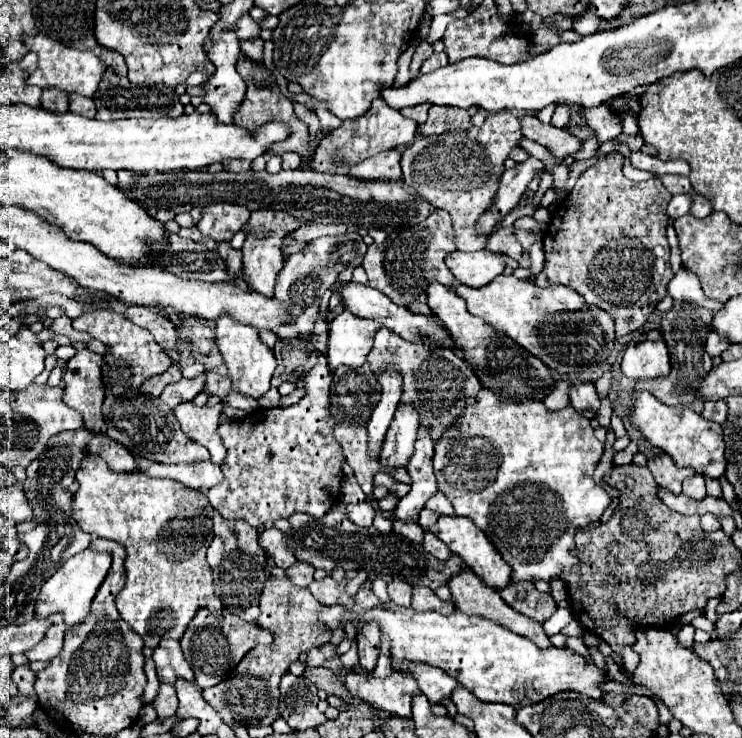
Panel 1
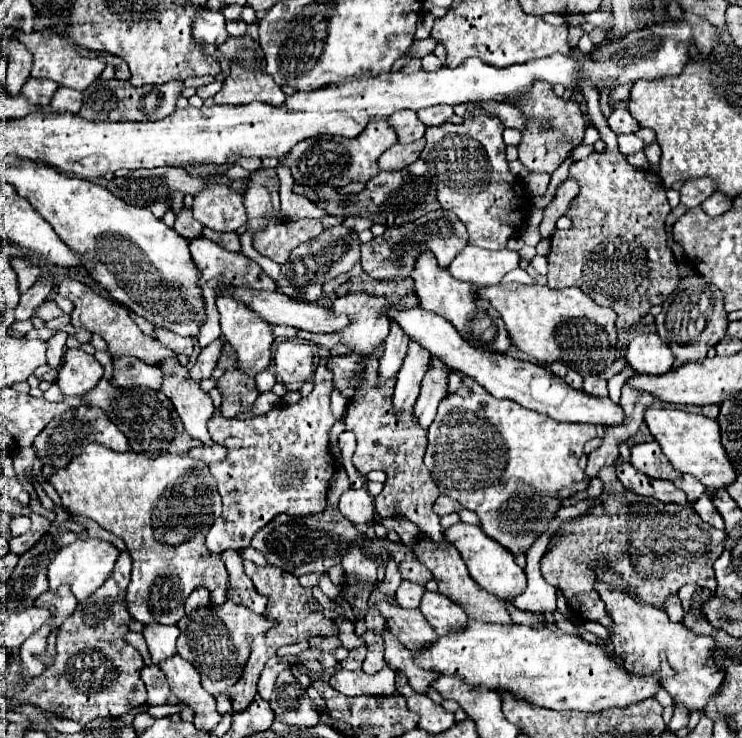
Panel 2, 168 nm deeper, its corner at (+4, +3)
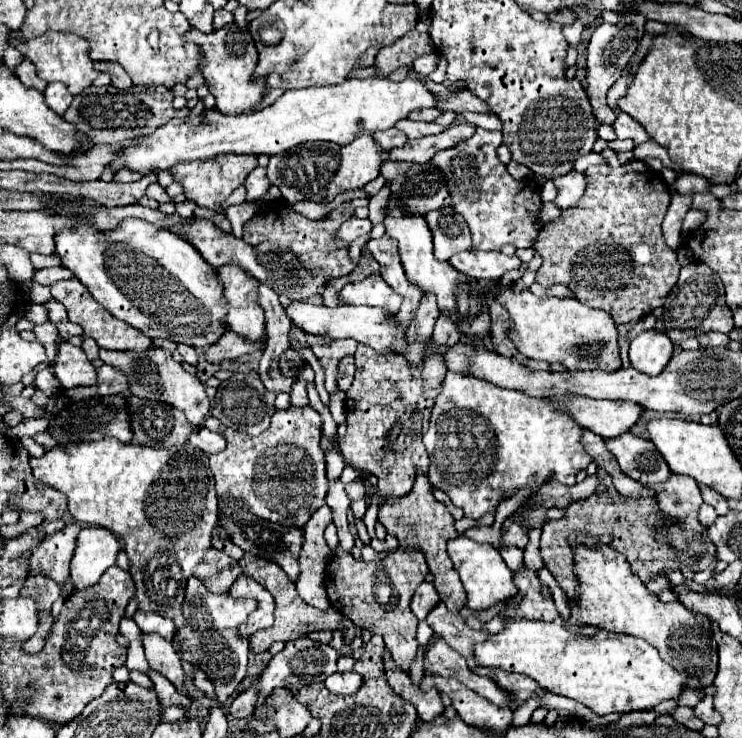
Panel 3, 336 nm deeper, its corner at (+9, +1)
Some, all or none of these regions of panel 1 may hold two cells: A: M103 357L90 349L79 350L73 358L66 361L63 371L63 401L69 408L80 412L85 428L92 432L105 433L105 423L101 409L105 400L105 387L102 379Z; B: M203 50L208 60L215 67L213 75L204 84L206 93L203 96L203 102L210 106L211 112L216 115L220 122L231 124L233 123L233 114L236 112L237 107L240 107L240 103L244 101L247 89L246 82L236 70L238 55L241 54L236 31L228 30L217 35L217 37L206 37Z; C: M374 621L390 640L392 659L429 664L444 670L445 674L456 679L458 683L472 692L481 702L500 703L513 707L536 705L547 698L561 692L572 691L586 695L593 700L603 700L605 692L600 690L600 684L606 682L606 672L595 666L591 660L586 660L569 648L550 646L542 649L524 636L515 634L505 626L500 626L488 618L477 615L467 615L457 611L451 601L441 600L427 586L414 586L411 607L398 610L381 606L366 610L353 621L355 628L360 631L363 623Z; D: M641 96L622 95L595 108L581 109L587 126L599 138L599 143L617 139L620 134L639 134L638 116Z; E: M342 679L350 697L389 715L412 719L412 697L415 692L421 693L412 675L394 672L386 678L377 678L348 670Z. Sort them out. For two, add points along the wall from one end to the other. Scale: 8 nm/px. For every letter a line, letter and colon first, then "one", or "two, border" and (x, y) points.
A: one
B: one
C: two, border (410, 608), (419, 611), (432, 610), (442, 614), (456, 611)
D: two, border (608, 104), (622, 120), (623, 132)
E: one

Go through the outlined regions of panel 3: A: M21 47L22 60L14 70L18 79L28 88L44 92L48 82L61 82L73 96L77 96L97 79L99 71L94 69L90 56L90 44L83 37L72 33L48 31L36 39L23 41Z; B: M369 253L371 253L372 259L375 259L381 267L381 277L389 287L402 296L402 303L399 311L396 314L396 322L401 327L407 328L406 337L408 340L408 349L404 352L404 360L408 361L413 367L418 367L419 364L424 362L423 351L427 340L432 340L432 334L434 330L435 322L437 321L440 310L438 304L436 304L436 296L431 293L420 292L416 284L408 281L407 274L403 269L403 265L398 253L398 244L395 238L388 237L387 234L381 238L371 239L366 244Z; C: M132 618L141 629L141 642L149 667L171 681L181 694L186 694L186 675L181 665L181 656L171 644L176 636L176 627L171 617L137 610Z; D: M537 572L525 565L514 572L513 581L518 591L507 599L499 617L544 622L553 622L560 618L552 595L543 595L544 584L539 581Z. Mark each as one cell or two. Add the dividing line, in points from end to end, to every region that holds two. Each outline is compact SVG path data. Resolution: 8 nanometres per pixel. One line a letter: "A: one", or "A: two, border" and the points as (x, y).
A: two, border (22, 56), (25, 56), (32, 63), (36, 73), (47, 82)
B: two, border (424, 293), (413, 312), (407, 328)
C: two, border (142, 634), (153, 632), (170, 641)
D: one

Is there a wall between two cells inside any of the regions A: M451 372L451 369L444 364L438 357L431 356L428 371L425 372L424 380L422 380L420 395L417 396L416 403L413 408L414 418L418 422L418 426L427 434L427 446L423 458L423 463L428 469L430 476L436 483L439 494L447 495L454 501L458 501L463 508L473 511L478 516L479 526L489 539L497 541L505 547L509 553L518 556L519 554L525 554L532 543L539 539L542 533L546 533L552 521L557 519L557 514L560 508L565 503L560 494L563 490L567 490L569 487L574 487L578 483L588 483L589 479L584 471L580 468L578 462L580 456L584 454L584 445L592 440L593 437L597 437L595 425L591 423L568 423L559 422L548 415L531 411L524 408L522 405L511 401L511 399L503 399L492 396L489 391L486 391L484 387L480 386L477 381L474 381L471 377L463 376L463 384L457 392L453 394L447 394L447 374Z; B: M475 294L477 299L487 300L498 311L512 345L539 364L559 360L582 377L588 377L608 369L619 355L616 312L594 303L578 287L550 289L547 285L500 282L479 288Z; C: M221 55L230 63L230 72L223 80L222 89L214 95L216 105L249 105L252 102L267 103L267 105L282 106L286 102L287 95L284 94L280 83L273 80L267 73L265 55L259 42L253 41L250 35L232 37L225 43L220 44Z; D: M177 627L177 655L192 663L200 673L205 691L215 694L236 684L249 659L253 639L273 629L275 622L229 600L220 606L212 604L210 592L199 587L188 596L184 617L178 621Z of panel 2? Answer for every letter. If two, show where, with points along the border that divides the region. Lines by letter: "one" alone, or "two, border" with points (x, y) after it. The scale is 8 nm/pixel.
A: two, border (446, 393), (437, 406), (433, 421), (427, 428), (427, 433)
B: one
C: one
D: one

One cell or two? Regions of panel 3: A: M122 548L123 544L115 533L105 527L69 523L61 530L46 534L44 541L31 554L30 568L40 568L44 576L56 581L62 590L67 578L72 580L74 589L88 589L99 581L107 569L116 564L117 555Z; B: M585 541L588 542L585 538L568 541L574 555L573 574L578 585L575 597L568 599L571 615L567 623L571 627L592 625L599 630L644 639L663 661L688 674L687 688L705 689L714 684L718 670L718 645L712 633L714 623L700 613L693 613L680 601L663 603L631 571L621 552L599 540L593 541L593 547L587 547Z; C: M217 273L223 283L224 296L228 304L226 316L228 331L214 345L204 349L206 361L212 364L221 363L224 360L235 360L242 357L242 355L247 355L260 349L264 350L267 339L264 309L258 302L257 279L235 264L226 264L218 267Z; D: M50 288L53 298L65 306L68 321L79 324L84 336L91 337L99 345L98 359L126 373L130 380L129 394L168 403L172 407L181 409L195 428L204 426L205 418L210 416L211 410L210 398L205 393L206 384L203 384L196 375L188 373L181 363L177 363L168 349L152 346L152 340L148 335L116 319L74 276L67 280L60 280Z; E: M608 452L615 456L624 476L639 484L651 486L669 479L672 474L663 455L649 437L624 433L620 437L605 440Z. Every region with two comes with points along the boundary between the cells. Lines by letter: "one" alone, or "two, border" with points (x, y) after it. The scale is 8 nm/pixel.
A: two, border (82, 525), (76, 537), (73, 554), (69, 562), (70, 577)
B: one
C: two, border (228, 330), (232, 329), (241, 336), (256, 341), (264, 334)
D: two, border (152, 346), (149, 346), (142, 352), (100, 349)
E: one

